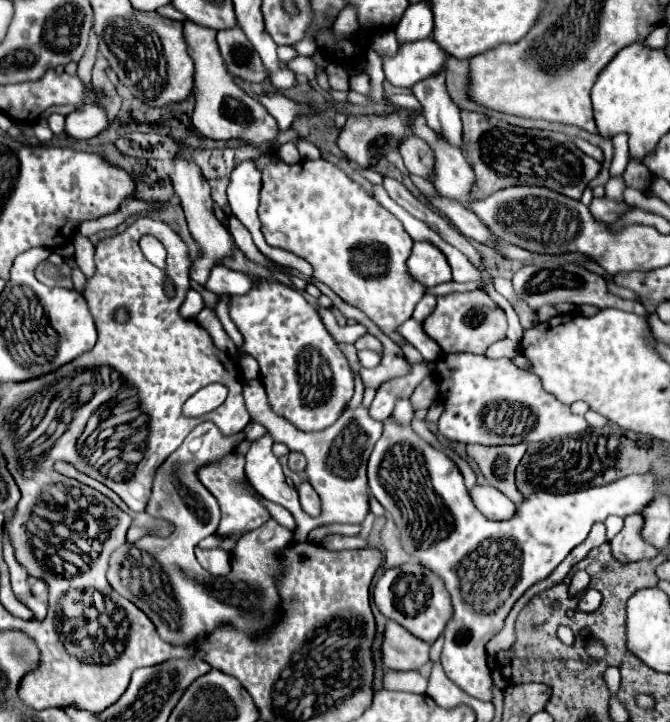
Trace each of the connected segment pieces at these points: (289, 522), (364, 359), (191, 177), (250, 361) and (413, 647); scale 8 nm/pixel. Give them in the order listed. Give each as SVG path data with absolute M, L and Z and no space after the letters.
M260 497L260 501L264 503L264 507L270 511L270 515L272 515L280 525L284 525L284 527L290 529L290 531L296 531L296 521L294 521L294 517L292 517L292 513L290 513L288 509L284 509L282 505L276 505L276 503L272 503L272 501L266 501L266 499L262 499L262 497Z
M358 351L358 359L362 367L376 367L382 357L378 357L374 351Z
M176 155L172 159L174 163L174 171L170 175L170 181L172 181L172 187L174 187L174 193L180 197L180 203L182 203L182 209L186 213L186 221L188 221L188 229L192 233L192 237L200 243L202 247L202 257L196 259L192 263L192 269L190 269L190 279L194 279L196 283L204 285L208 281L208 275L210 275L210 269L216 265L216 261L232 255L232 241L230 241L230 235L226 231L226 227L214 217L214 211L212 211L212 197L210 197L210 185L208 181L204 179L204 175L200 173L198 165L192 161L192 159L186 159L182 155Z
M243 354L239 359L239 369L244 380L258 378L260 375L257 361L250 355Z
M388 621L384 643L382 643L382 661L388 669L410 671L420 669L428 663L430 643L414 637L410 631L400 627L396 621Z

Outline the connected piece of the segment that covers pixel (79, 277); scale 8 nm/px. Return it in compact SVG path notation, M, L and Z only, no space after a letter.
M70 257L70 259L64 259L68 265L70 265L70 269L72 269L72 281L74 281L74 287L76 287L76 291L80 291L82 293L82 289L84 289L84 281L86 281L86 277L84 277L84 273L78 269L78 265L74 263L74 259Z

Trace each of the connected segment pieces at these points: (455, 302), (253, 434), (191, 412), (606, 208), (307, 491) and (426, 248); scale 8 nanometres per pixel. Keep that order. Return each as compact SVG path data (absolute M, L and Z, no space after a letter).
M482 291L450 293L438 297L436 309L422 321L424 333L434 339L444 353L482 355L488 345L506 337L506 313Z
M250 421L243 432L247 440L254 441L264 435L264 433L267 432L267 429L258 423Z
M200 389L184 403L184 413L188 417L200 417L216 409L226 397L226 389Z
M602 197L602 199L594 199L592 205L590 205L590 211L592 215L602 221L602 223L616 223L624 213L628 213L632 207L626 205L624 201L614 201L614 199L608 199L608 197Z
M308 481L300 483L298 495L300 495L300 505L302 505L304 513L308 513L310 517L320 515L320 497L318 497L318 493L312 489L312 485Z
M414 241L414 249L408 259L408 271L424 287L434 287L452 281L450 265L444 253L428 241Z

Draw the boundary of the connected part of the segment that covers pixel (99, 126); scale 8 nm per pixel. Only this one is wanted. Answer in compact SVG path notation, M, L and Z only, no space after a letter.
M102 105L82 107L66 117L66 135L72 139L92 139L110 125L106 109Z

